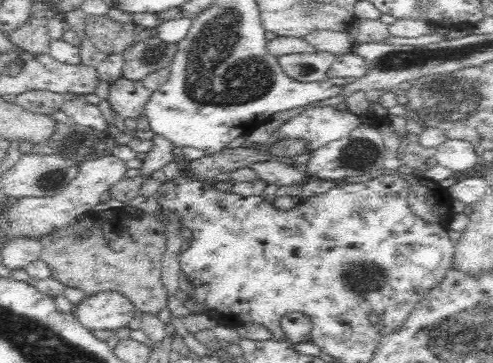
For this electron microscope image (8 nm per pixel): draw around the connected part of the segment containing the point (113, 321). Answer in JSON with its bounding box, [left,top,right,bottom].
[73,290,140,331]

